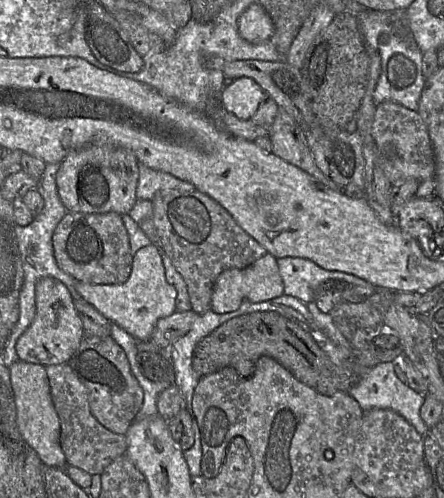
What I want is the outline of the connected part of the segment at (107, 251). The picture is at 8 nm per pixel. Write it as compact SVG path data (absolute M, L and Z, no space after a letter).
M67 212L57 225L52 241L57 265L76 281L98 285L122 284L131 273L133 254L120 214Z

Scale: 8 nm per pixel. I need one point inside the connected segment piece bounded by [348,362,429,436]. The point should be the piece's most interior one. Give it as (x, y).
(379, 388)

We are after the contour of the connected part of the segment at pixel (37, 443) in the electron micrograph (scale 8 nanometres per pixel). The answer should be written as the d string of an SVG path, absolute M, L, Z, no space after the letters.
M17 360L8 368L17 410L16 422L22 438L37 453L45 466L65 469L67 463L60 445L60 421L52 402L45 366Z

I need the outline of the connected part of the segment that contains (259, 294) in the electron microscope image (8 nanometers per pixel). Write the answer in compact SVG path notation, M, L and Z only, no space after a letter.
M266 253L250 266L222 272L215 281L211 299L211 311L218 314L236 311L244 302L258 303L272 300L284 294L284 286L277 259Z

